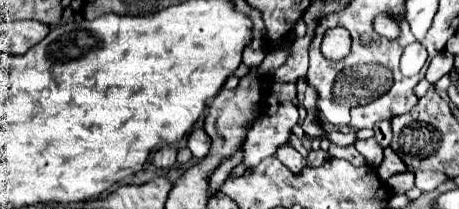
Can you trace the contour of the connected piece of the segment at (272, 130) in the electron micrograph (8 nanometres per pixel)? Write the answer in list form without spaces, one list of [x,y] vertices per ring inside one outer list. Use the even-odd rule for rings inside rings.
[[[291,101],[279,105],[279,111],[271,116],[262,115],[249,129],[243,143],[243,165],[247,169],[257,167],[263,159],[275,155],[281,143],[287,143],[289,131],[299,121],[299,111]]]

